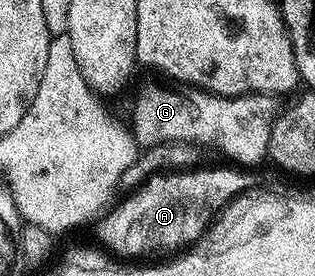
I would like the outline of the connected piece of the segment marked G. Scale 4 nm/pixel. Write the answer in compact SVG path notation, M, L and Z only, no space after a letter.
M150 83L134 103L132 134L139 148L155 147L157 143L189 143L202 147L215 147L223 151L235 164L258 163L267 158L270 150L270 126L276 111L270 108L265 94L212 95L208 91L189 85L157 87Z

